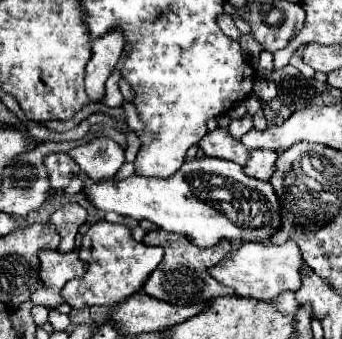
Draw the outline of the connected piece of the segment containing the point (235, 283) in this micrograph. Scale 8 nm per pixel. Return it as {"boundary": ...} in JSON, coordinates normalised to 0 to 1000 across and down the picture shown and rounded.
{"boundary":[[[860,711],[830,723],[772,723],[772,717],[708,717],[684,729],[649,776],[614,788],[614,811],[690,858],[702,876],[737,876],[754,888],[795,888],[819,858],[865,858],[877,841],[877,788],[883,752]]]}

